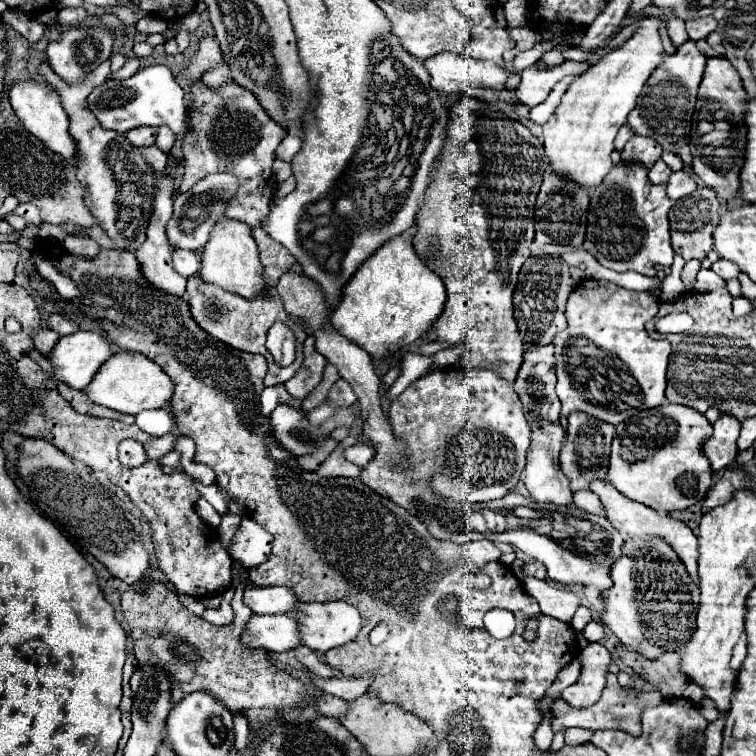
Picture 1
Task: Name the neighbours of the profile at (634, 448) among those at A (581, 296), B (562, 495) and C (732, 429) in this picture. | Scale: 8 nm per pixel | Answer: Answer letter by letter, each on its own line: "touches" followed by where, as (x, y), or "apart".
A: touches (656, 405)
B: apart
C: touches (706, 455)

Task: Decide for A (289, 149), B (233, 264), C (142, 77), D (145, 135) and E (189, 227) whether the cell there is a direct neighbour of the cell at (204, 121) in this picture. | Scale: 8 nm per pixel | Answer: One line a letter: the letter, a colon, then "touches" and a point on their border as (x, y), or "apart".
A: touches (278, 145)
B: touches (255, 243)
C: touches (188, 119)
D: apart
E: touches (209, 175)

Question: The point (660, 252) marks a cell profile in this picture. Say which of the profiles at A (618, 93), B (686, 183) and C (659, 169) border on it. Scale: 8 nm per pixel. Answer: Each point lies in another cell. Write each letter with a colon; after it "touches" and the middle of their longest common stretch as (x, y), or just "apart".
A: touches (603, 180)
B: touches (666, 194)
C: touches (652, 182)

